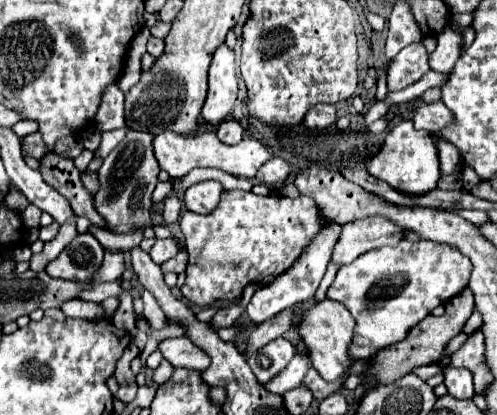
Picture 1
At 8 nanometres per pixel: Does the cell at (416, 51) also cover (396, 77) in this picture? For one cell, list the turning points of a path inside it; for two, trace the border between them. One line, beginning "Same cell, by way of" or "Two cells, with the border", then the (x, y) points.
Same cell, by way of (402, 59)

